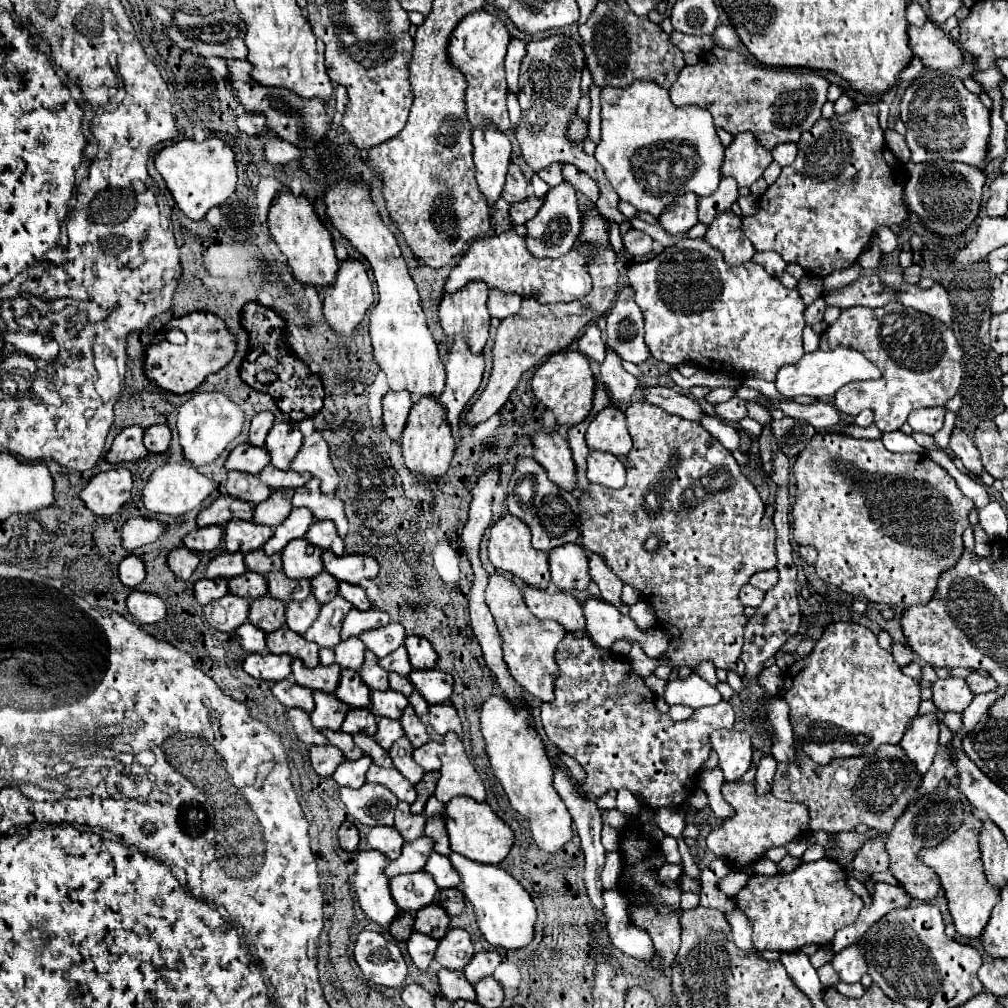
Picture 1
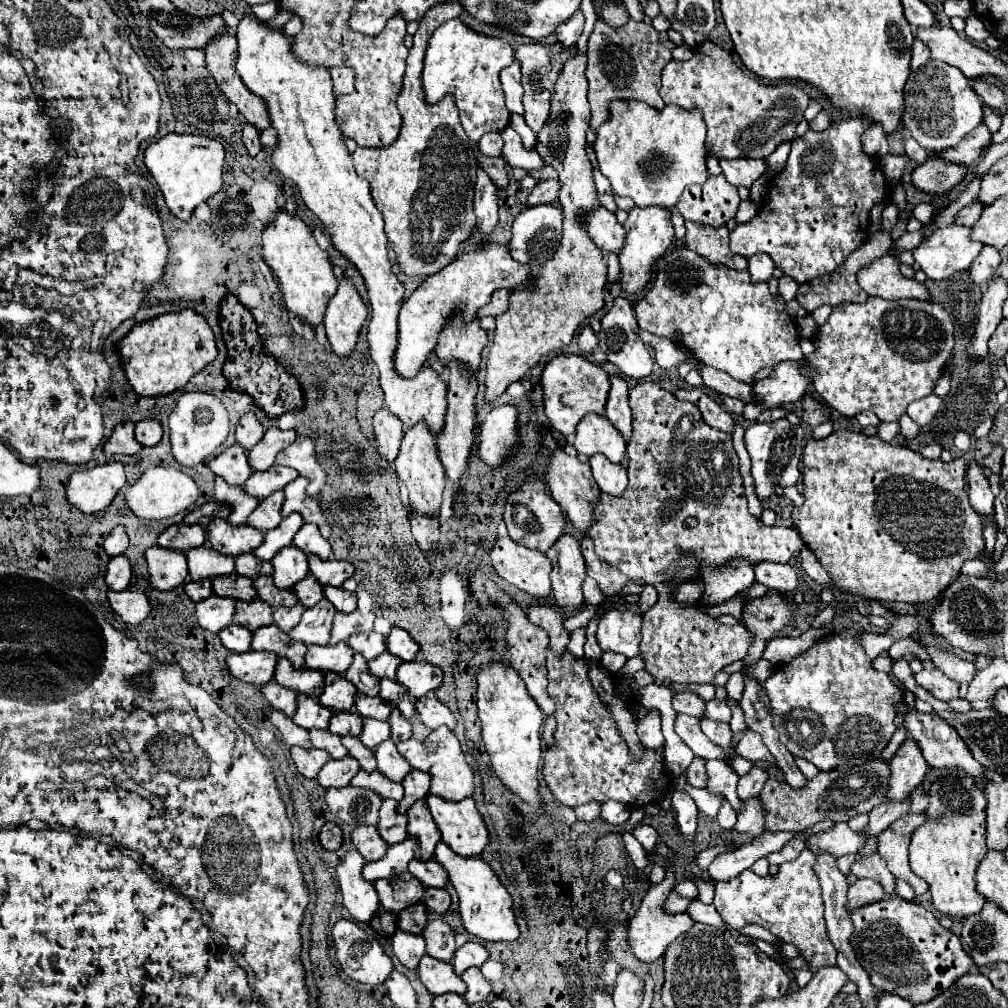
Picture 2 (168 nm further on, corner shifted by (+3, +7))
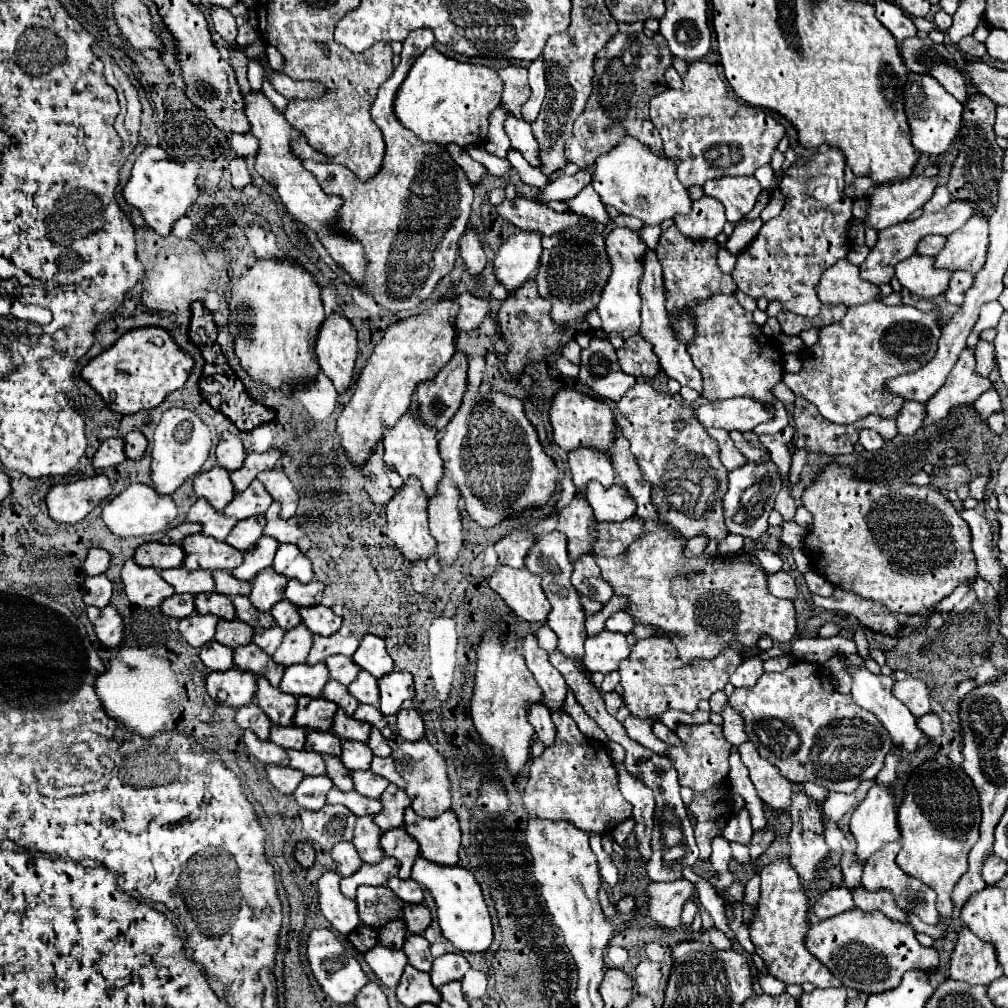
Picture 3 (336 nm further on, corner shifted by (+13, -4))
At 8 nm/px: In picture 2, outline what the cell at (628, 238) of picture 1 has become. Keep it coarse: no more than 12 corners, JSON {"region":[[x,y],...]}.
{"region":[[599,206],[581,212],[587,234],[603,256],[621,252],[625,230]]}

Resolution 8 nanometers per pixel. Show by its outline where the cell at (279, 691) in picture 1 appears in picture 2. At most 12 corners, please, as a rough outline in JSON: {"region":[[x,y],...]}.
{"region":[[267,682],[261,688],[265,702],[283,712],[295,716],[297,694],[293,690]]}

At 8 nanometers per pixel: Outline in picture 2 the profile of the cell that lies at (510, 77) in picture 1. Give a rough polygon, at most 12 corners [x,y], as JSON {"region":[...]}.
{"region":[[519,62],[501,72],[507,108],[523,116]]}

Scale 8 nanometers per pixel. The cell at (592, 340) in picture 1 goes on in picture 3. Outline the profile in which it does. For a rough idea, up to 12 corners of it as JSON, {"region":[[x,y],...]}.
{"region":[[577,341],[563,347],[563,357],[571,363],[579,363],[581,347]]}

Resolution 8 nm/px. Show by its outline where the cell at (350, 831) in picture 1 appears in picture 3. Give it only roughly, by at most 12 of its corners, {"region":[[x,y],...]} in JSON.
{"region":[[309,841],[297,843],[295,857],[303,867],[315,863],[315,849]]}

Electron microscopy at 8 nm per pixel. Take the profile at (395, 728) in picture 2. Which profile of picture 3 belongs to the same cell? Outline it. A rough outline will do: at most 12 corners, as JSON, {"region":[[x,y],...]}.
{"region":[[371,729],[369,747],[377,757],[389,757],[391,747],[379,729]]}

